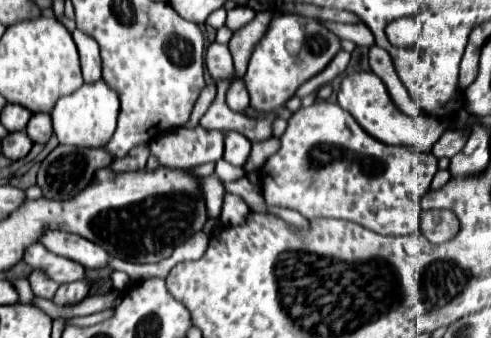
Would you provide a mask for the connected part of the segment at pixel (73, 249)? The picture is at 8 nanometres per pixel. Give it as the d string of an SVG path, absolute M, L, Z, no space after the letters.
M45 230L43 238L39 238L39 244L47 246L47 250L59 256L65 256L83 264L85 268L103 268L107 266L107 260L109 260L109 254L101 246L95 246L85 238L79 238L77 234Z

